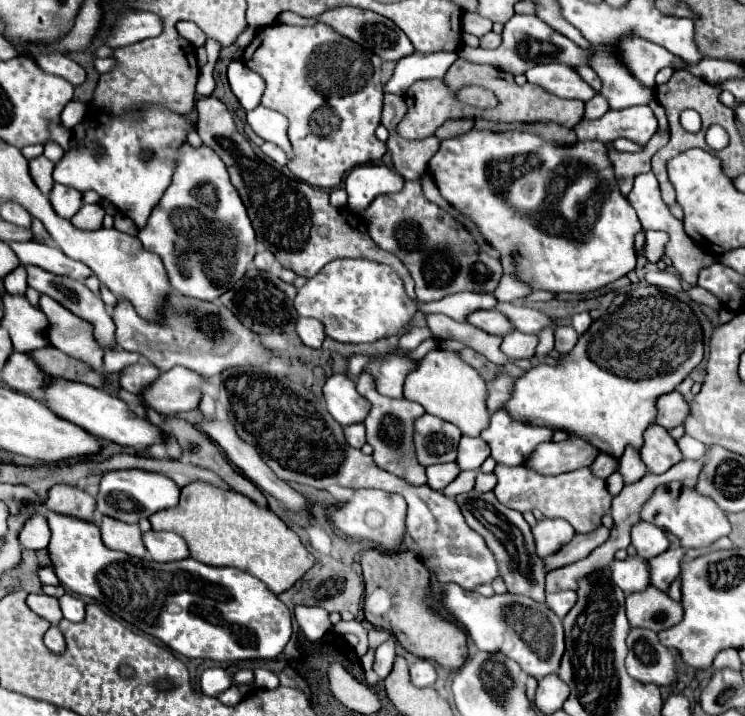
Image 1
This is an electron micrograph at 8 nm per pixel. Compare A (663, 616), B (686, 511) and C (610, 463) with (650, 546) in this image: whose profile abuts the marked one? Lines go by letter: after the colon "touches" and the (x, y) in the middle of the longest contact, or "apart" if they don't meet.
A: apart
B: touches (659, 528)
C: apart

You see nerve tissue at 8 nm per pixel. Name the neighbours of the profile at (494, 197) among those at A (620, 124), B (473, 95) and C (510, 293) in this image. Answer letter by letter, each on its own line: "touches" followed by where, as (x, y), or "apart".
A: touches (593, 140)
B: apart
C: touches (520, 279)

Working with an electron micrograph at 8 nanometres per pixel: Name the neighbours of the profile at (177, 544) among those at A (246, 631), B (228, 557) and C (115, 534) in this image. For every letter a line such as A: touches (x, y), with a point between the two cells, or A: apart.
A: touches (167, 562)
B: touches (177, 534)
C: touches (144, 545)

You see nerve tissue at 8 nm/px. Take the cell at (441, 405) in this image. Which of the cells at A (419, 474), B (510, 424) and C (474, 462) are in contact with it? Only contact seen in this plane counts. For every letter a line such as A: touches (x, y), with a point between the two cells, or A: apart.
A: touches (415, 402)
B: touches (487, 425)
C: touches (471, 436)

